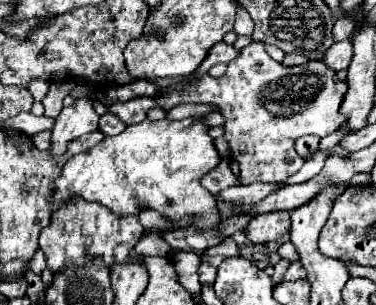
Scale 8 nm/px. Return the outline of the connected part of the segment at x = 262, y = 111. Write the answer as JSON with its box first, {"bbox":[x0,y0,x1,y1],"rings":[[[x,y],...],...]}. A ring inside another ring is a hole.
{"bbox":[174,44,346,184],"rings":[[[250,44],[246,46],[238,58],[228,64],[228,70],[220,78],[202,76],[196,84],[190,84],[186,90],[174,96],[176,102],[192,102],[192,104],[210,104],[216,106],[218,112],[224,116],[224,138],[230,146],[232,158],[240,166],[240,180],[242,184],[250,182],[282,182],[288,176],[296,174],[304,160],[294,150],[294,140],[306,134],[316,134],[316,130],[332,130],[336,132],[346,118],[338,114],[342,104],[342,96],[346,92],[346,82],[338,80],[336,74],[324,64],[310,60],[304,66],[284,66],[268,56],[264,44]]]}

